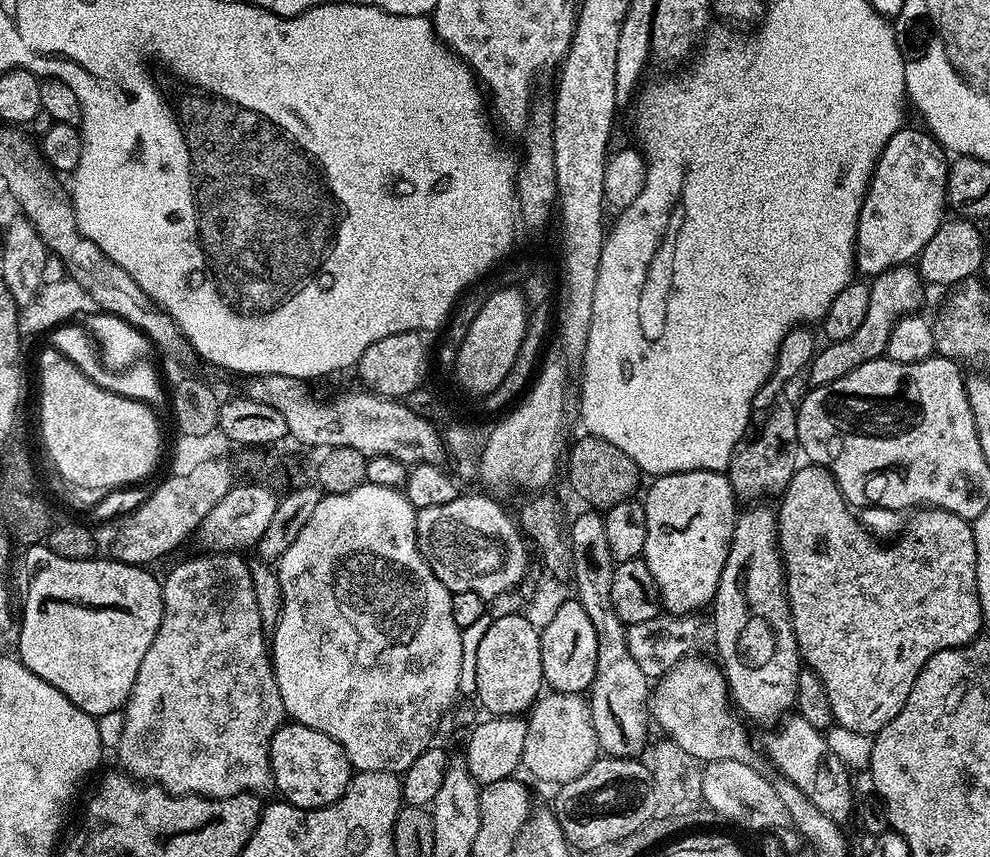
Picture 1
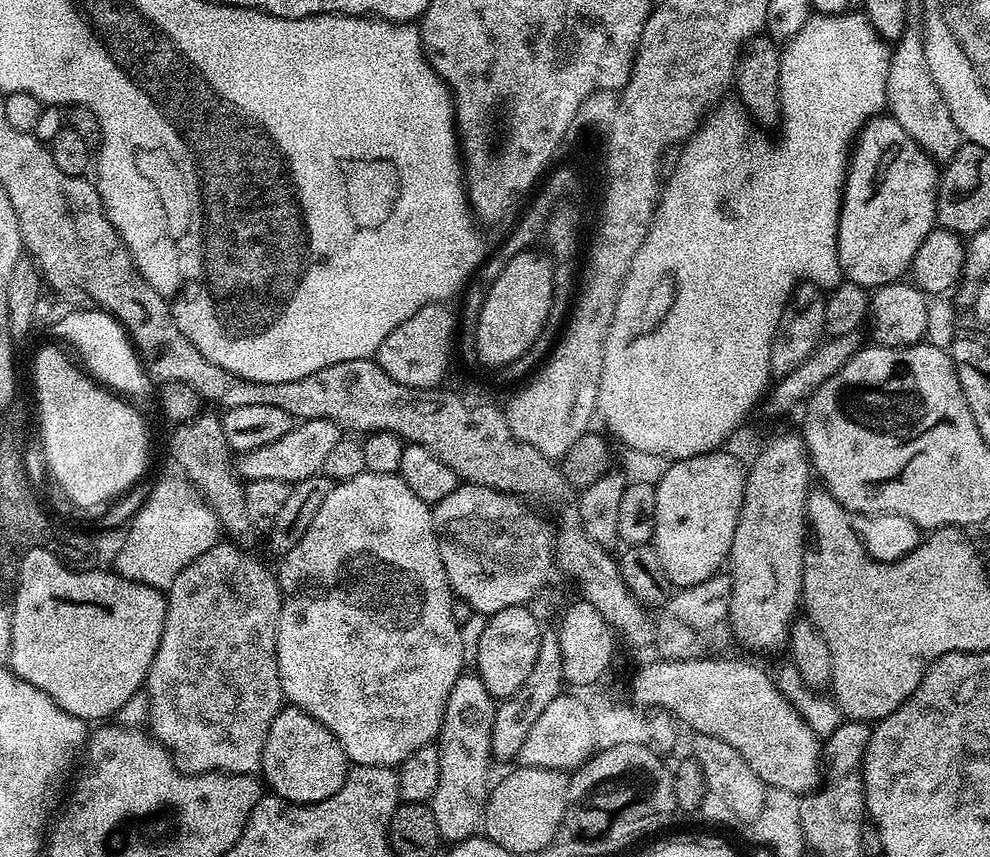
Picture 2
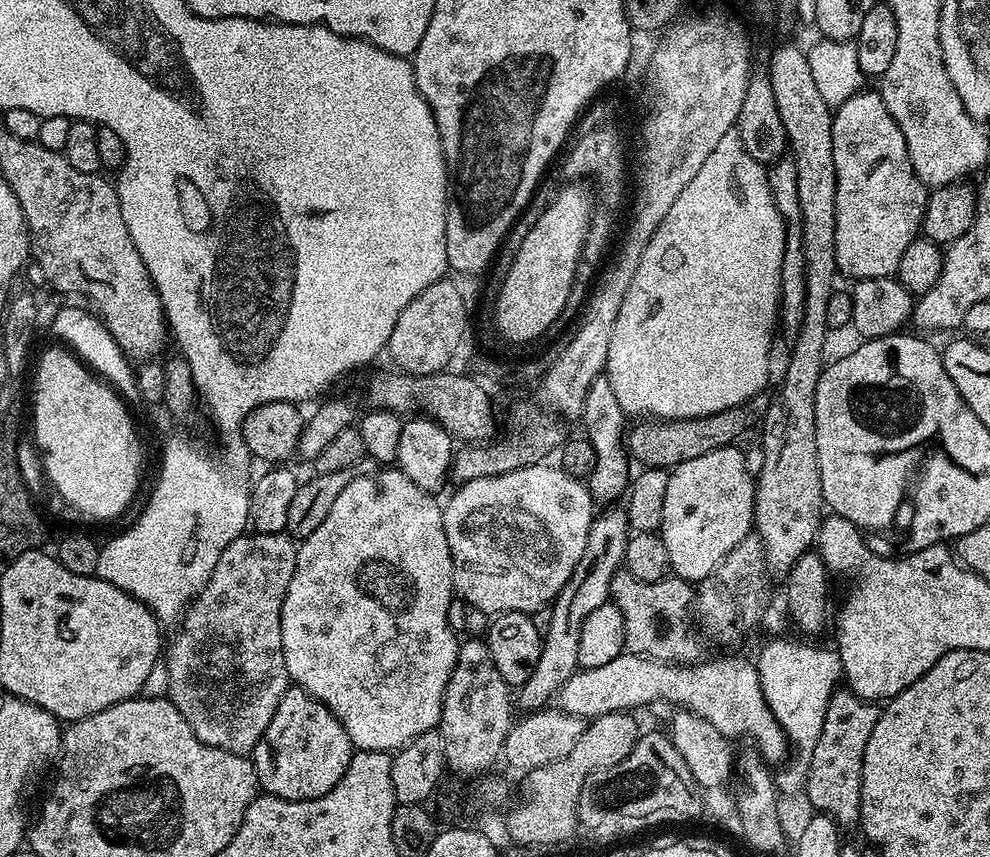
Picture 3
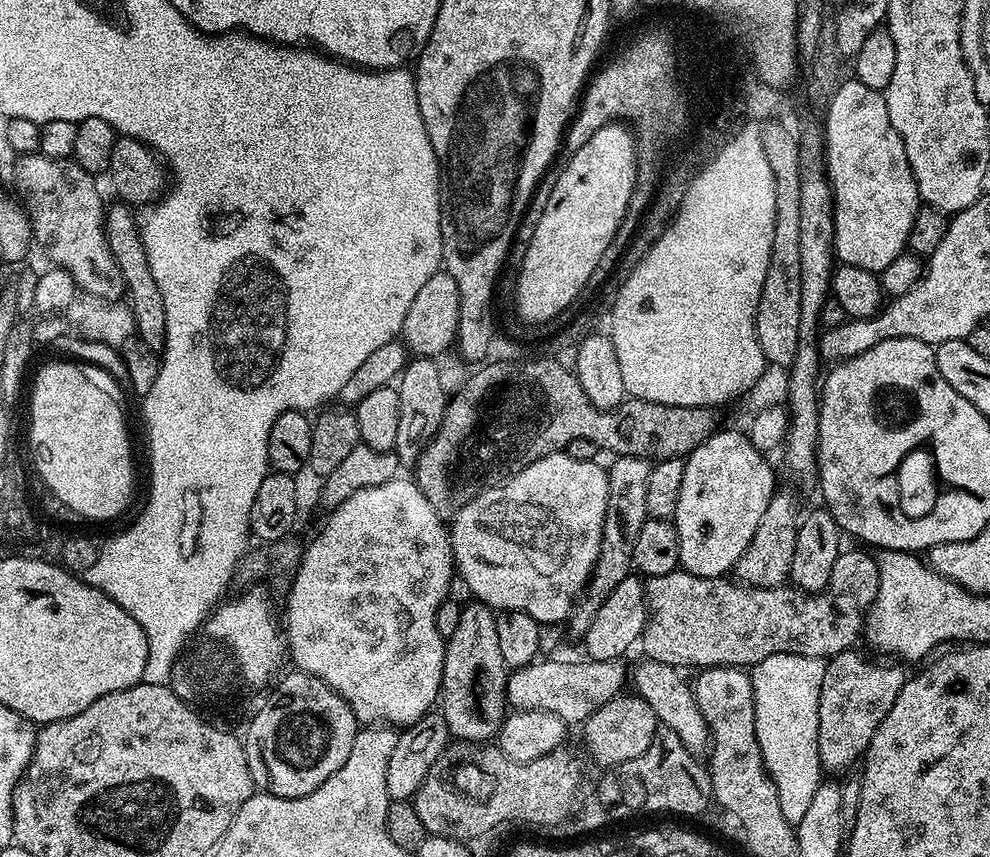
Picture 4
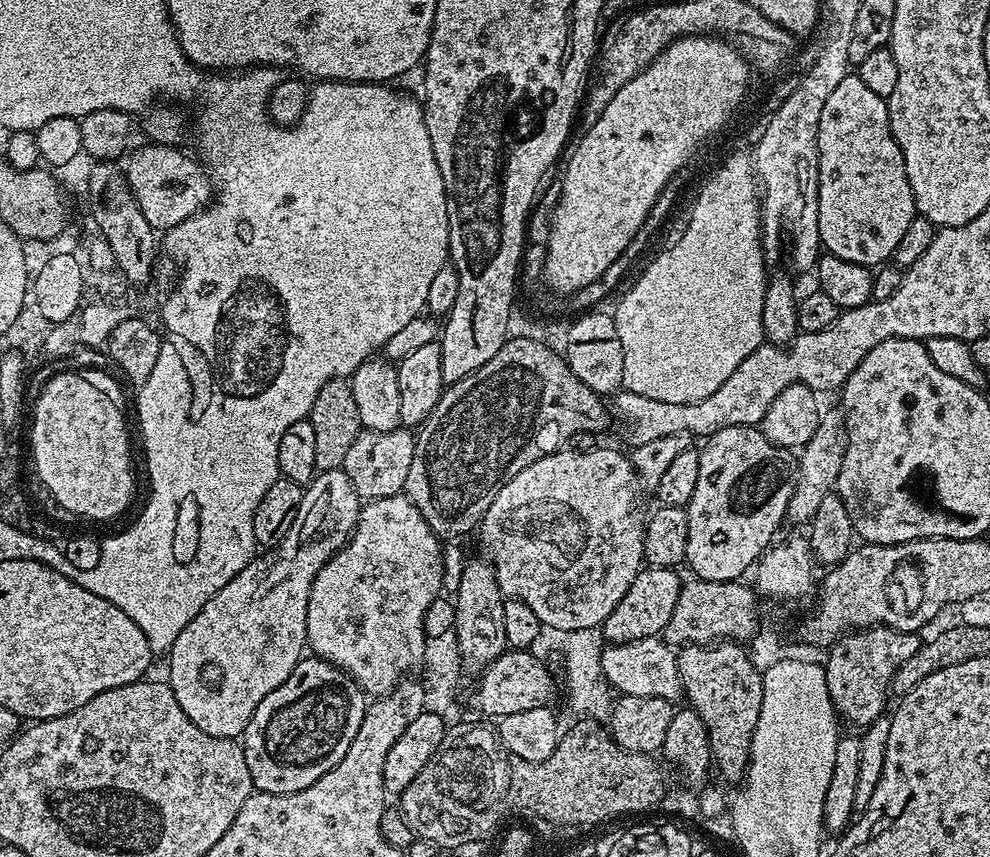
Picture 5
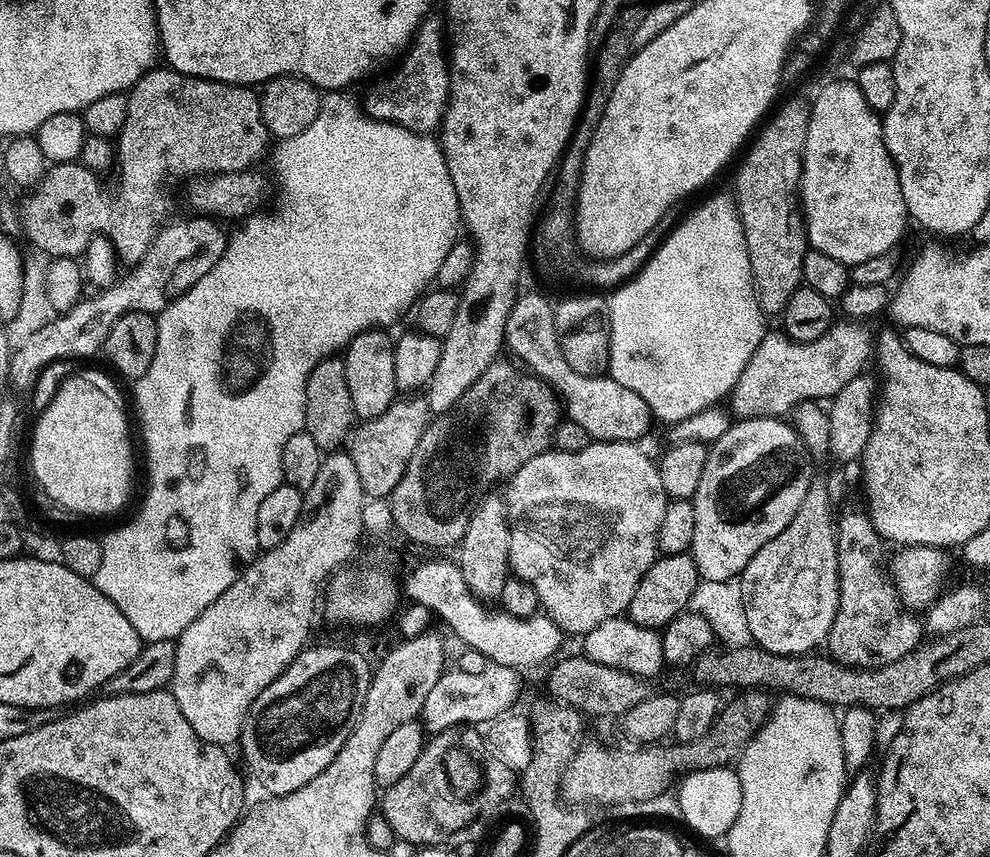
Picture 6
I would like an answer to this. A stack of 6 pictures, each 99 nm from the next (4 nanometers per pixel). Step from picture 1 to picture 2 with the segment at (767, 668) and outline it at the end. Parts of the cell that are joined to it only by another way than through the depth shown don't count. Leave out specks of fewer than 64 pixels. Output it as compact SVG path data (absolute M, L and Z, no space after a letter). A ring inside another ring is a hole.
M784 432L765 443L756 460L747 469L744 478L744 497L734 542L728 552L732 597L728 622L731 635L744 648L761 648L776 652L788 643L788 629L792 627L804 590L804 550L806 547L806 521L808 519L808 494L814 484L808 450L799 435Z

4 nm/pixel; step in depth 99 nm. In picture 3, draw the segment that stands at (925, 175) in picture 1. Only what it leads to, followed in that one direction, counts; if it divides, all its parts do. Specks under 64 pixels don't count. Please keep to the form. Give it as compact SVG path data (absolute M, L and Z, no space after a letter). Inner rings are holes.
M861 90L855 92L846 102L840 104L832 118L832 153L836 163L836 267L849 276L849 281L855 282L862 279L891 277L896 271L898 262L902 262L902 254L910 242L914 242L922 232L924 211L928 205L929 189L918 178L914 166L910 162L910 154L906 150L906 138L902 138L902 130L898 130L898 122L886 110L886 102L882 102L879 91Z

